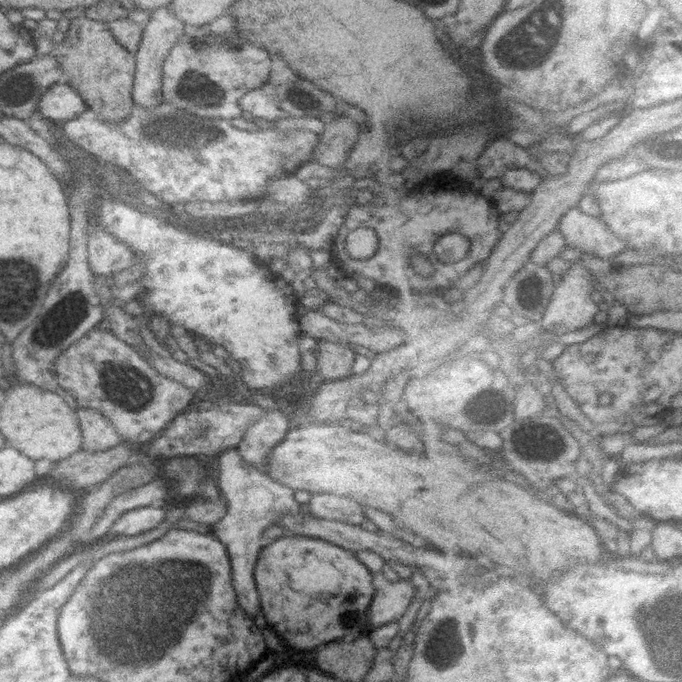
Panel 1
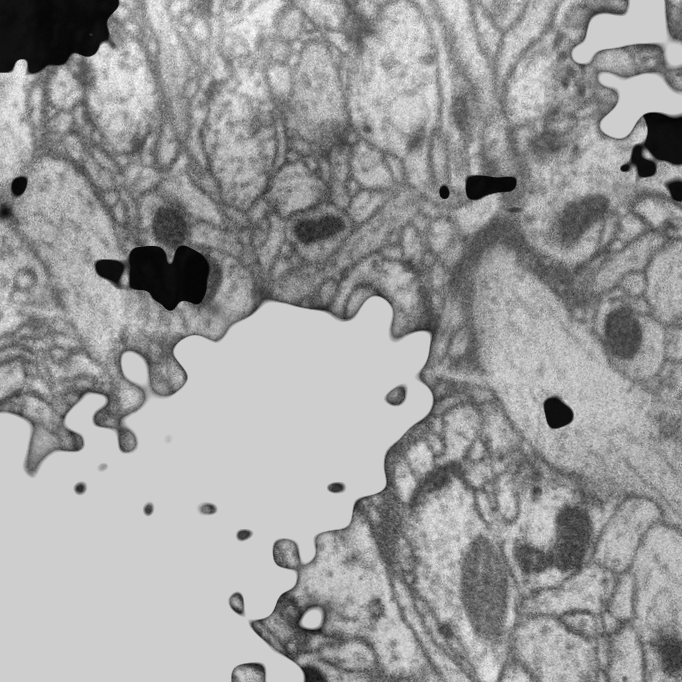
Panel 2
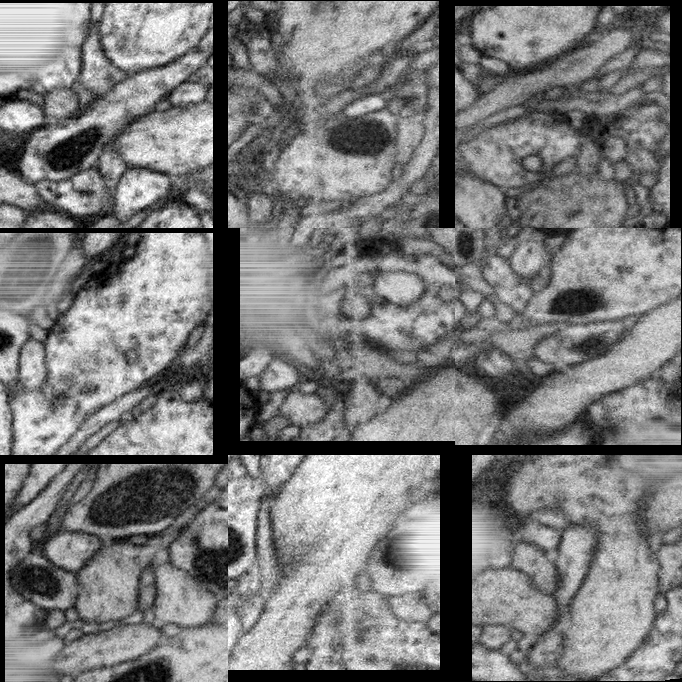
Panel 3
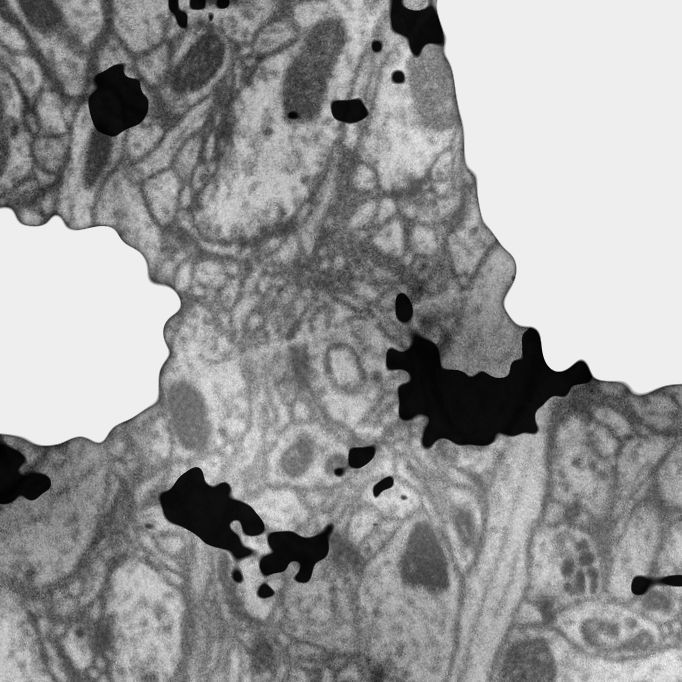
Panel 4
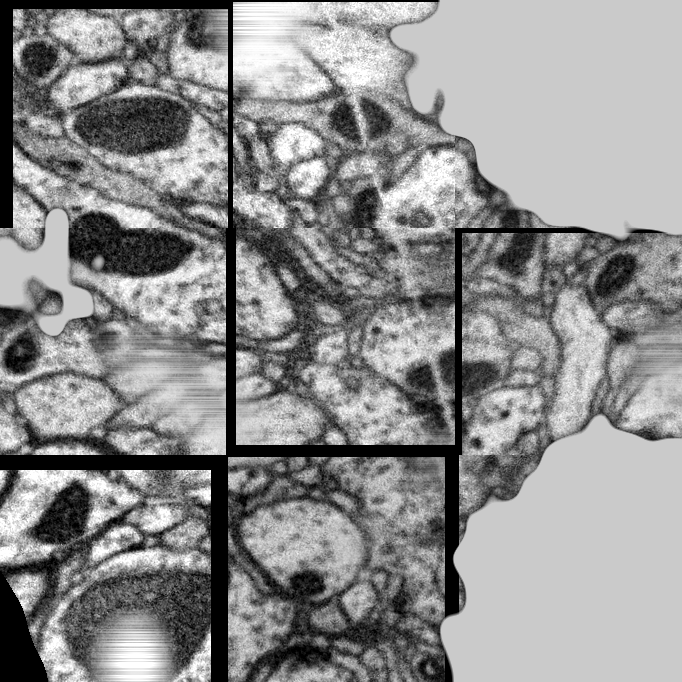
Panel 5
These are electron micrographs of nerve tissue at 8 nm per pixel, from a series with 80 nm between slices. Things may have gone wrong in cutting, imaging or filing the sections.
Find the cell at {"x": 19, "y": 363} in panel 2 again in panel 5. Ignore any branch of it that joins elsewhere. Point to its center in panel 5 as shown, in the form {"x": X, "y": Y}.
{"x": 356, "y": 601}

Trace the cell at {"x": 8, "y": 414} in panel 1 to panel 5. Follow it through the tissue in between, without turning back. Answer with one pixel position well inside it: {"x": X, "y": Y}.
{"x": 66, "y": 406}

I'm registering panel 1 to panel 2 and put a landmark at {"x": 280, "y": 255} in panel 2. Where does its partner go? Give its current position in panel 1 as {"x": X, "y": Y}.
{"x": 504, "y": 330}

